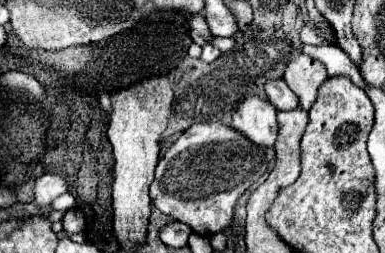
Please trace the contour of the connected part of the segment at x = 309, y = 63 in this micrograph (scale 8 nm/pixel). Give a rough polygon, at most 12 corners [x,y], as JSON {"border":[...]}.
{"border":[[294,54],[284,82],[298,96],[302,110],[310,110],[324,64]]}

